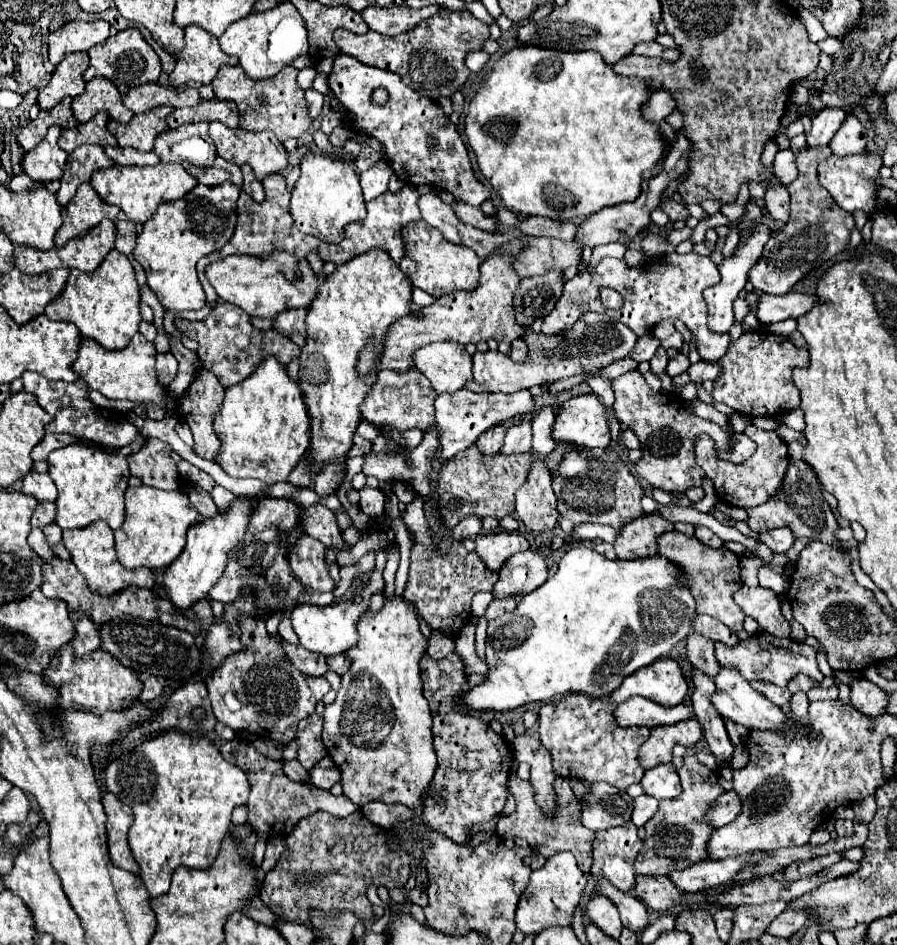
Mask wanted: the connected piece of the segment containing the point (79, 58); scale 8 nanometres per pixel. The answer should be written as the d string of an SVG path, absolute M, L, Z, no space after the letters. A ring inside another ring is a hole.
M77 52L73 56L67 56L61 60L61 64L55 68L53 78L47 82L45 88L39 90L39 106L41 110L49 110L55 104L61 102L63 96L79 96L85 90L83 72L89 66L89 54Z

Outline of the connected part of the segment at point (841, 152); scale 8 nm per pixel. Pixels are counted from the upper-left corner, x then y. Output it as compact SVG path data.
M847 114L843 120L841 128L831 140L831 150L835 156L851 156L851 154L861 154L867 148L867 136L865 136L865 126L859 122L857 116Z

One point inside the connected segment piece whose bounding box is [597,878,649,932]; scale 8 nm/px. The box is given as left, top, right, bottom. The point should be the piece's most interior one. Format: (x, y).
(634, 916)

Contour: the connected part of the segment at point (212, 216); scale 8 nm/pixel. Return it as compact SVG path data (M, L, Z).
M231 182L219 186L197 184L177 202L161 204L155 216L143 224L133 258L143 266L147 284L165 310L189 312L205 306L205 292L197 278L195 264L203 256L221 250L233 236L237 226L237 198L239 188Z

